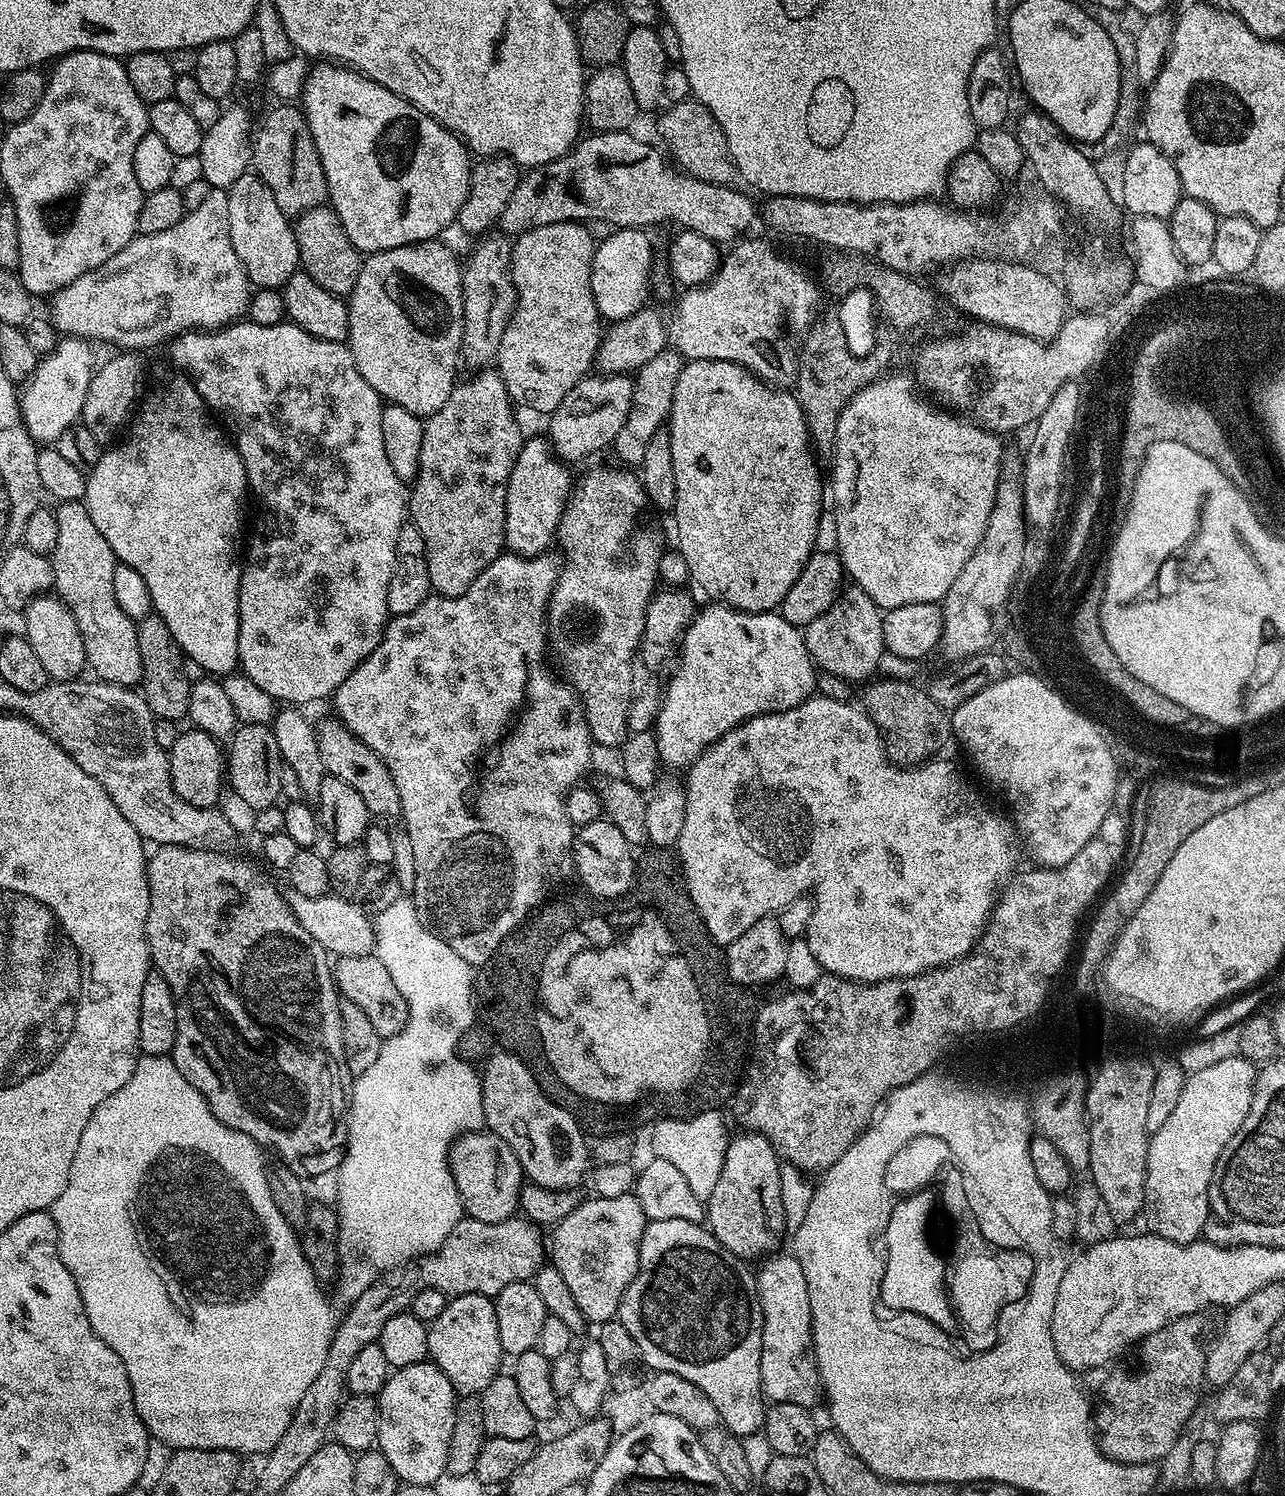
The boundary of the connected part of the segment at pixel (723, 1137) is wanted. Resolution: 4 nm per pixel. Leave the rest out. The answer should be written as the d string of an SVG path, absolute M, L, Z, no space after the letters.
M705 1110L683 1120L657 1120L651 1129L653 1153L659 1159L671 1162L686 1177L690 1190L694 1190L702 1201L707 1201L718 1182L718 1174L722 1174L730 1139L730 1132L724 1129L724 1120L718 1113Z

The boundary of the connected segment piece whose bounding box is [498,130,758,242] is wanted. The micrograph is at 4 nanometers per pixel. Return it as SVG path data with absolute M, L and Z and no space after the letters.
M597 131L585 135L565 156L525 171L499 218L499 231L515 238L547 224L594 219L604 219L616 228L648 230L651 224L674 220L681 229L702 234L713 242L732 242L743 237L747 233L744 231L758 220L758 204L747 196L747 191L696 180L687 174L672 176L663 158L630 133Z

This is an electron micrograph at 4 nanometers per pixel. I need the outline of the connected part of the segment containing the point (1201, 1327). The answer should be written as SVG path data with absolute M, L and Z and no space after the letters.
M1195 1312L1170 1321L1139 1341L1140 1369L1137 1372L1114 1373L1104 1384L1104 1397L1100 1405L1094 1408L1094 1432L1100 1451L1109 1460L1119 1460L1121 1464L1146 1464L1164 1459L1170 1446L1174 1446L1176 1439L1187 1429L1184 1427L1188 1419L1200 1404L1200 1391L1206 1388L1204 1371L1213 1336L1211 1318L1204 1312Z

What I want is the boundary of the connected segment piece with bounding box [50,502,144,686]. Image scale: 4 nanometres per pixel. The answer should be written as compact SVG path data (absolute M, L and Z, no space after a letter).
M80 502L61 503L55 509L58 518L58 546L50 557L52 561L52 579L55 591L64 605L74 614L78 622L78 630L82 634L82 642L86 646L87 667L97 672L95 675L101 681L109 684L136 686L144 679L142 654L138 654L137 621L128 617L114 596L114 572L118 565L114 550L106 538L94 526L87 507Z

